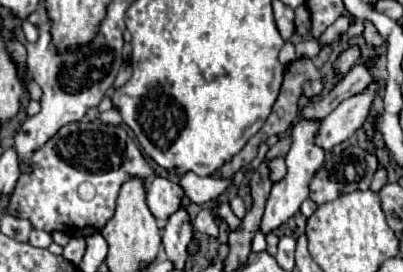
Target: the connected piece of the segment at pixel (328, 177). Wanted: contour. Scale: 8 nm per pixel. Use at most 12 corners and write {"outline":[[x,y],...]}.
{"outline":[[349,146],[317,170],[309,198],[325,204],[369,190],[379,162]]}

